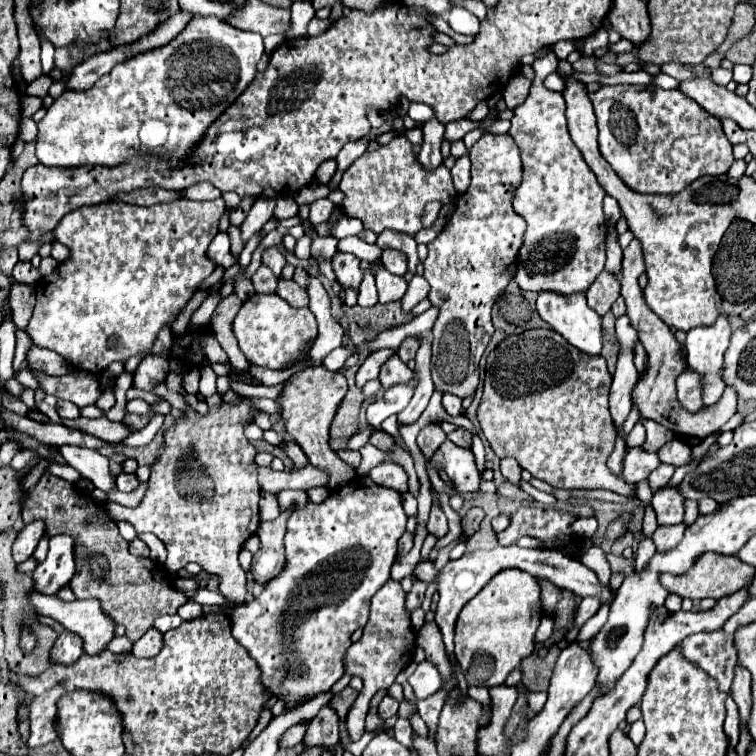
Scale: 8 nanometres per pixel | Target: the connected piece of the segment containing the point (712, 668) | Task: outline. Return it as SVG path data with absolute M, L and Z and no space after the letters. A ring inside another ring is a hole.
M722 630L712 634L694 634L680 642L680 650L688 660L692 660L692 664L704 668L714 680L718 680L722 692L730 692L736 670L732 634L724 634Z

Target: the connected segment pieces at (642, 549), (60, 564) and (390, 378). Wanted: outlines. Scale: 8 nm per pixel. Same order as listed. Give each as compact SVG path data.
M646 538L642 540L636 552L635 571L640 572L655 552L656 546L652 539Z
M58 534L50 538L50 550L44 562L32 572L34 588L40 594L56 594L64 584L70 582L76 572L74 562L74 542L68 534Z
M392 354L392 358L388 358L388 362L384 362L382 366L382 386L390 388L394 384L400 382L408 382L412 378L412 370L400 362L400 358L396 354Z

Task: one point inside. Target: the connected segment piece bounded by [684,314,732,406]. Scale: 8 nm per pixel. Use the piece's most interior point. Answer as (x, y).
(705, 346)

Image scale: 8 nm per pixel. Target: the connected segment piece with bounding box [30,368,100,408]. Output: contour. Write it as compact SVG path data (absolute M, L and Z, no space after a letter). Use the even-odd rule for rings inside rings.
M30 368L30 372L38 378L40 388L46 394L54 394L58 400L70 400L78 408L94 404L96 398L100 396L100 384L94 374L70 372L64 376L48 376L48 374L36 372L32 368Z

